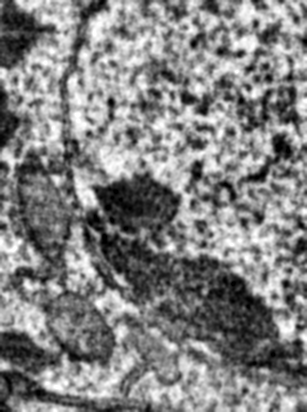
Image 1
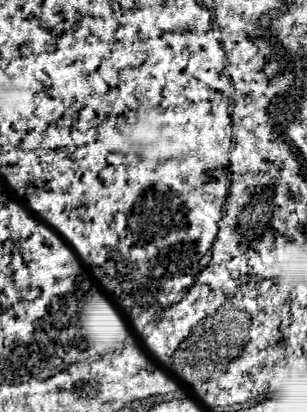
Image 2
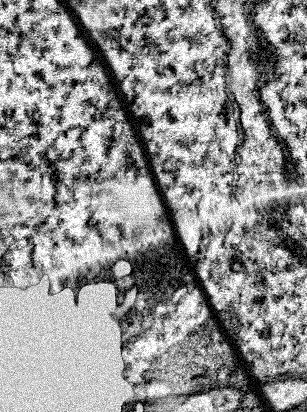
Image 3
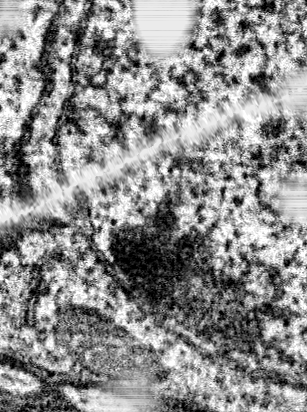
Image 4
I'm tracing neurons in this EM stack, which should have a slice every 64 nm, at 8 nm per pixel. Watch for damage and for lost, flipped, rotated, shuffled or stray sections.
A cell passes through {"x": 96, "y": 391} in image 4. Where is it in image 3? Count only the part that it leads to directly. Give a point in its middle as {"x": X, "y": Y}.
{"x": 211, "y": 405}

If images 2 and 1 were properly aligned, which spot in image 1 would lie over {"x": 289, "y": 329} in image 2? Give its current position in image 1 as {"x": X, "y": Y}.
{"x": 7, "y": 320}

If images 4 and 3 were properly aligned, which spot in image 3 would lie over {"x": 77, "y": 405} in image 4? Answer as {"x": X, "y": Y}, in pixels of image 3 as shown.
{"x": 241, "y": 403}

